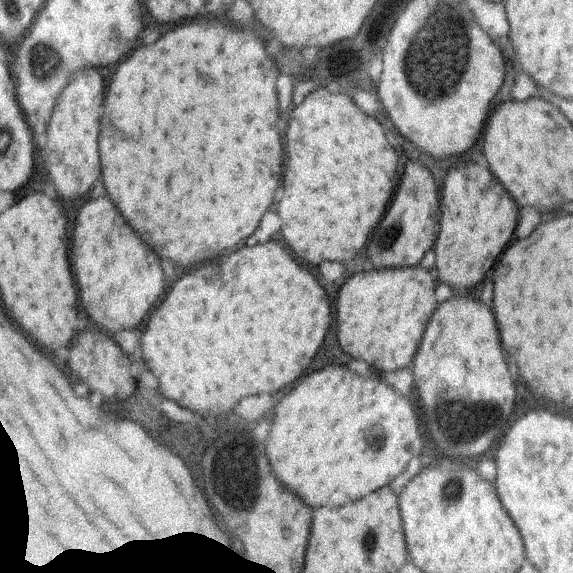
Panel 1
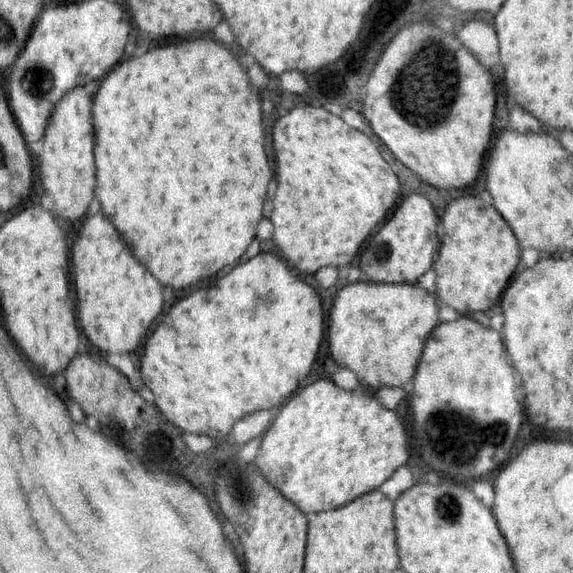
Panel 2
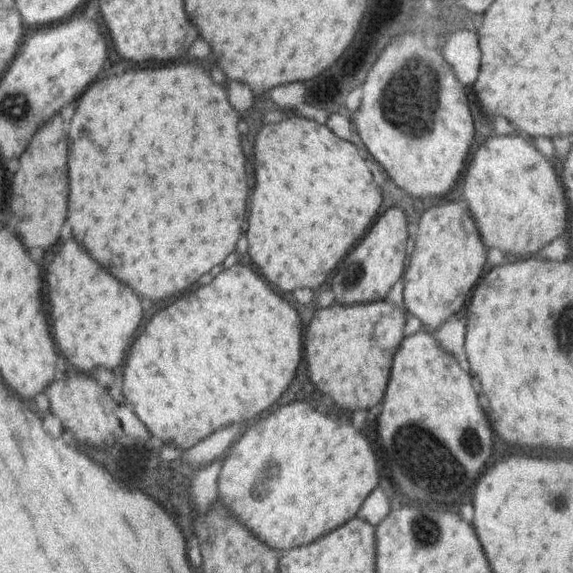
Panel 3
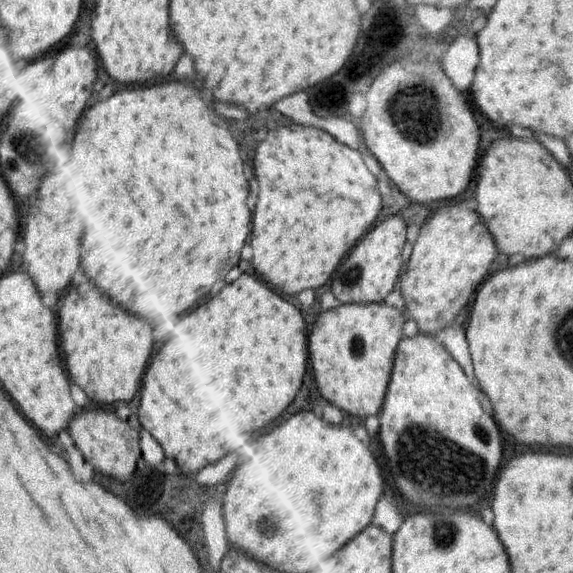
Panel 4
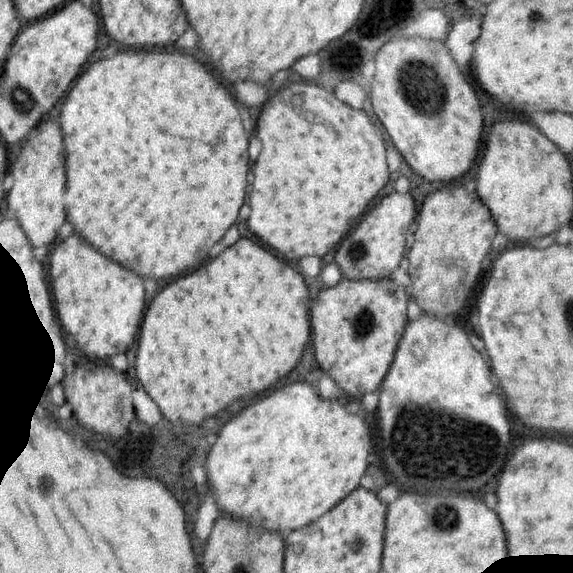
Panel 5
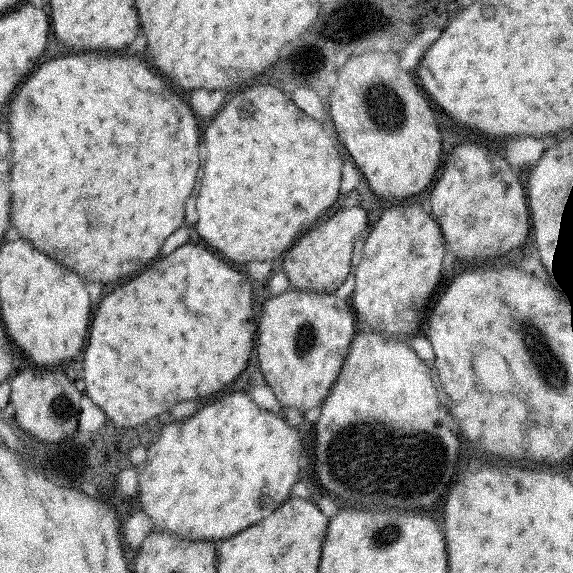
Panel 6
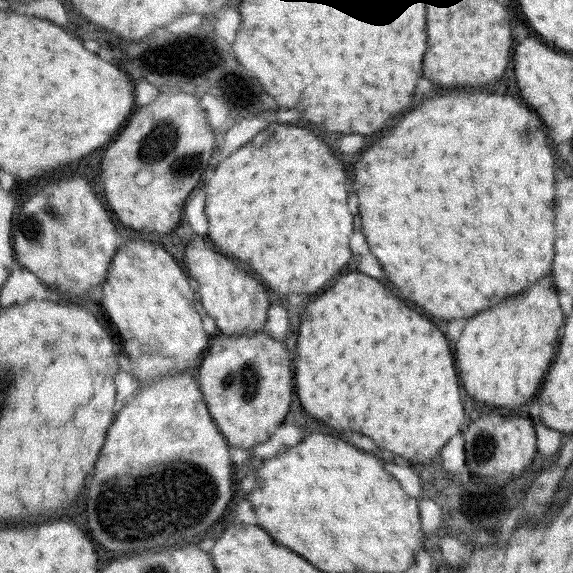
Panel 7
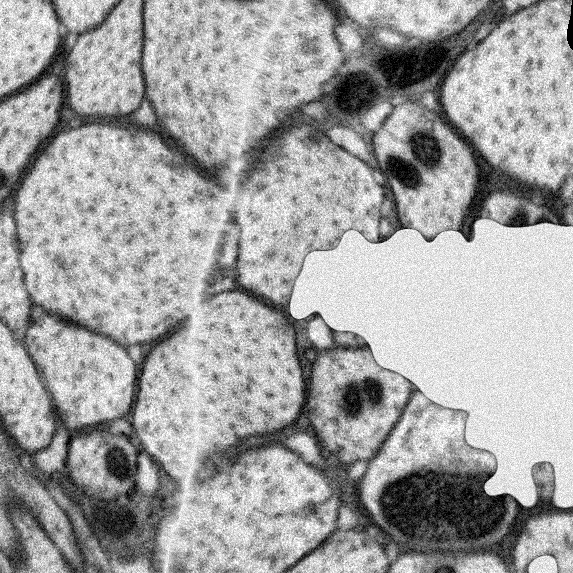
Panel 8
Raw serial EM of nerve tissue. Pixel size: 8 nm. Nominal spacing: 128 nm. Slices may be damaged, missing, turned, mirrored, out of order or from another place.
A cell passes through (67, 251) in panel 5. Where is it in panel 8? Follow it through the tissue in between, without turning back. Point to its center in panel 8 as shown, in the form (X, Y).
(93, 379)

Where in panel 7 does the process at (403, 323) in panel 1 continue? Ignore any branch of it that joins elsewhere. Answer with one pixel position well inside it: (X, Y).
(247, 381)

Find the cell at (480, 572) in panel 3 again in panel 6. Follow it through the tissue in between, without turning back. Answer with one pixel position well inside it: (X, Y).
(389, 569)

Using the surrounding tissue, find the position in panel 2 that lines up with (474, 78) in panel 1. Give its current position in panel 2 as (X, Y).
(468, 94)

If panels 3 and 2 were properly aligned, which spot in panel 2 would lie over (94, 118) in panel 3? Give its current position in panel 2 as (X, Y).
(111, 106)

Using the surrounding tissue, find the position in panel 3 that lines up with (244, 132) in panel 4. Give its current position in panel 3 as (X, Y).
(242, 128)

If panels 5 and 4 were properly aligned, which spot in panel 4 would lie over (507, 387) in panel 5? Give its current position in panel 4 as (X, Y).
(497, 420)

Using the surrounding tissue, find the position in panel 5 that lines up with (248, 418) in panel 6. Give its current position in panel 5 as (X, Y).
(301, 418)

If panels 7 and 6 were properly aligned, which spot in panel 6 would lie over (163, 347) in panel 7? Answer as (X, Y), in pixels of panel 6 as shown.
(389, 319)

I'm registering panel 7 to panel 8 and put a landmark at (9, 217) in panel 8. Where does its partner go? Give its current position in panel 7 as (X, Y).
(569, 194)

